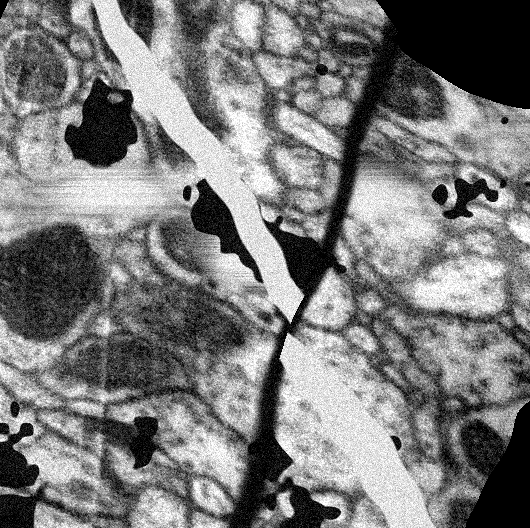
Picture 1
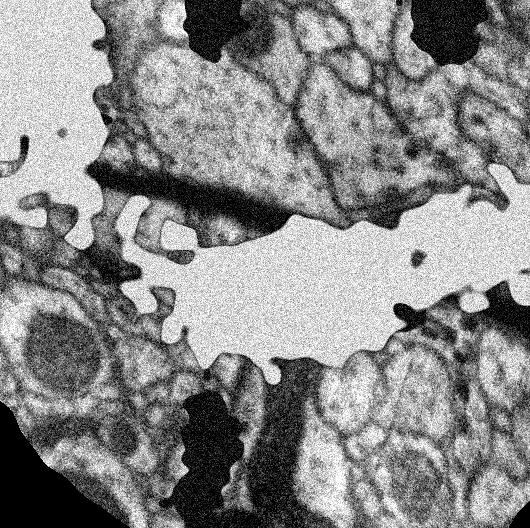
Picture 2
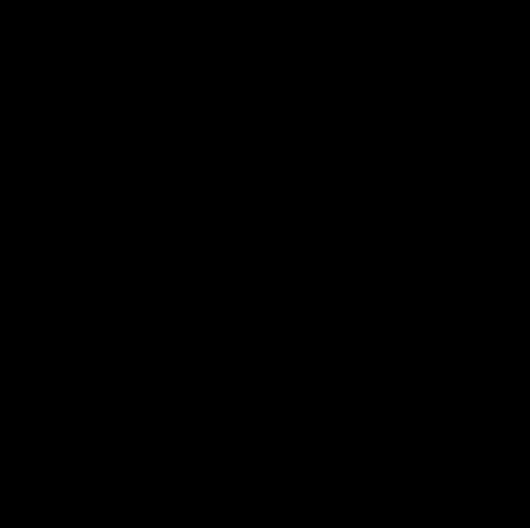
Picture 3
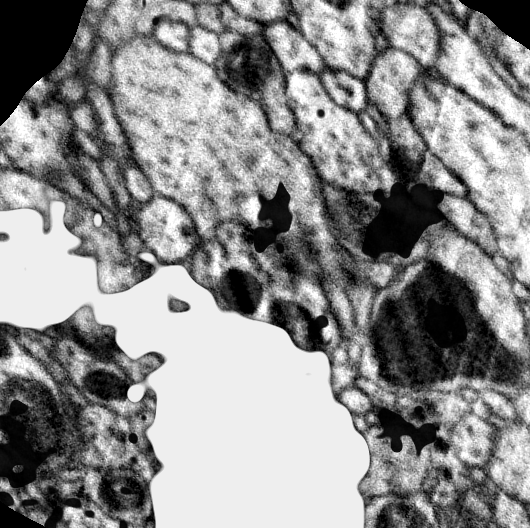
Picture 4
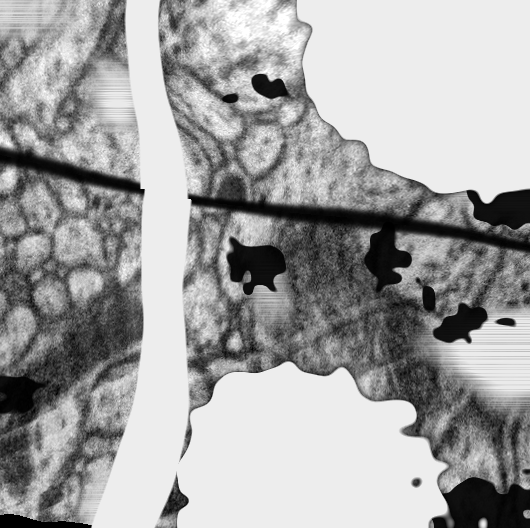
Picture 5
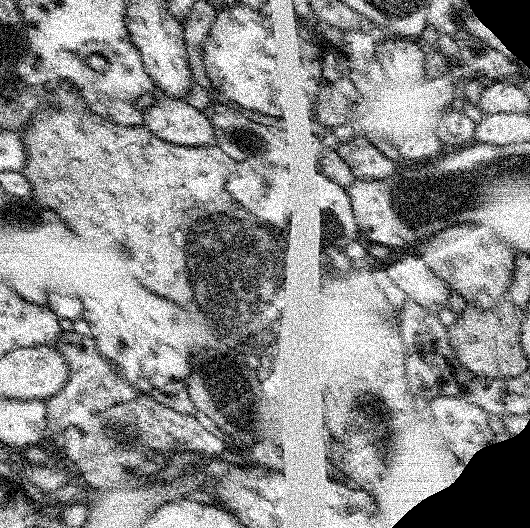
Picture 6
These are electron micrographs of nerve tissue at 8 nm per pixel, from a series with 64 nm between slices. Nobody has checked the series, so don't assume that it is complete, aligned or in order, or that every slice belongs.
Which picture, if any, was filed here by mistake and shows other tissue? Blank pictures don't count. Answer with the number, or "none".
none

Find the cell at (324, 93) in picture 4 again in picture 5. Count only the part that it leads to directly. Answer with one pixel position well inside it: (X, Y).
(443, 261)

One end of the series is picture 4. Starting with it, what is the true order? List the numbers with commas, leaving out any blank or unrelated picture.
4, 1, 2, 6, 5

